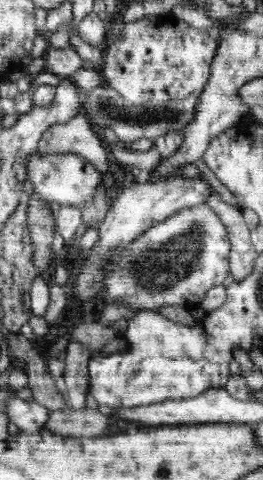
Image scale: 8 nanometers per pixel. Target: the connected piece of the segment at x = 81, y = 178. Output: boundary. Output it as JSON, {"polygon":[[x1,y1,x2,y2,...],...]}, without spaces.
{"polygon":[[36,152,28,157,28,180,35,191,48,202,58,202,61,206,83,208,86,202,93,201,96,190,102,187,102,173,90,161,78,154,42,154]]}

